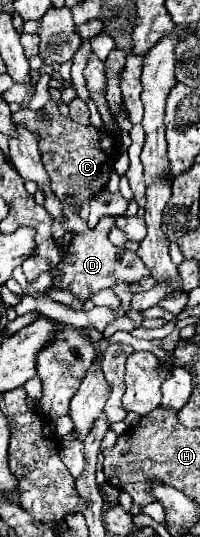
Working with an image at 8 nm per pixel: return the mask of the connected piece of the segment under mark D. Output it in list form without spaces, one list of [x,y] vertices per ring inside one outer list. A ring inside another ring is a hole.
[[[61,200],[61,204],[63,204],[63,212],[67,212],[67,230],[73,232],[75,236],[71,240],[69,254],[63,256],[61,264],[55,268],[55,274],[57,274],[55,284],[59,288],[71,290],[75,296],[81,298],[81,302],[85,302],[91,292],[99,292],[103,288],[111,288],[111,286],[121,284],[121,282],[133,284],[133,282],[139,282],[141,278],[151,276],[149,268],[141,264],[141,260],[139,260],[139,256],[135,256],[135,252],[113,246],[109,242],[107,234],[109,234],[109,228],[113,224],[113,220],[109,216],[101,218],[101,222],[97,224],[95,230],[89,230],[87,222],[81,220],[81,216],[77,212],[71,212],[71,200]],[[61,270],[63,270],[63,280],[59,276]]]

